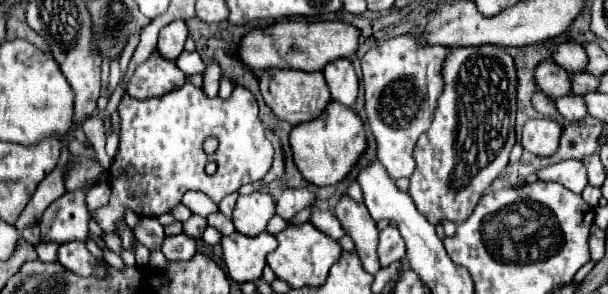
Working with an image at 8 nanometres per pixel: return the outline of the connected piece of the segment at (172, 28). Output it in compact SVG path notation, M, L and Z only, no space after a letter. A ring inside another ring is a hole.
M175 20L161 28L157 50L161 52L163 58L175 60L181 54L185 40L187 40L187 24L185 24L185 20Z

